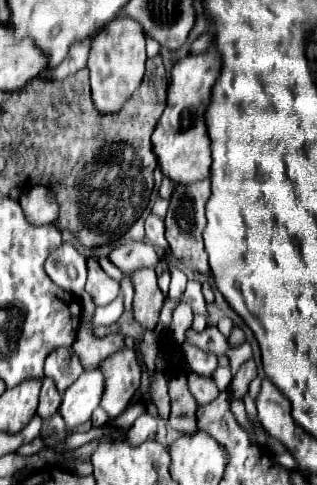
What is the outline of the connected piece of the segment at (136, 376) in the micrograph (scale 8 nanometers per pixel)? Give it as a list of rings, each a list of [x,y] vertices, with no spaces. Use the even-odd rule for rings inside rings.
[[[122,347],[116,355],[108,355],[104,363],[98,367],[104,373],[104,395],[102,395],[102,409],[108,417],[118,417],[136,389],[140,387],[140,365],[136,361],[134,349]]]

